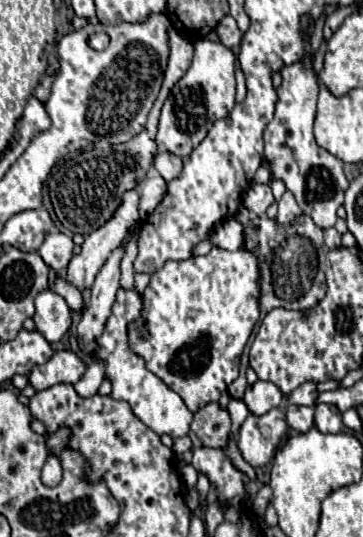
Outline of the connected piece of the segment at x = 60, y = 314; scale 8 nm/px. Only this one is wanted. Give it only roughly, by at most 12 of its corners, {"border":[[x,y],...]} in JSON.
{"border":[[53,290],[35,298],[35,326],[47,342],[71,328],[71,310]]}

